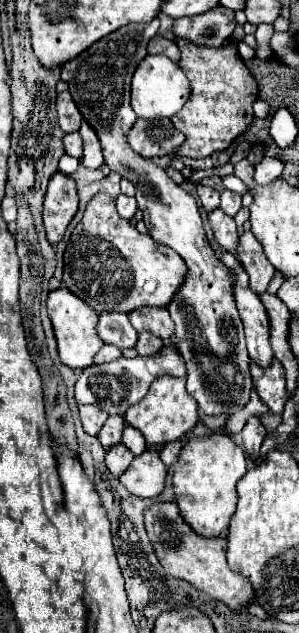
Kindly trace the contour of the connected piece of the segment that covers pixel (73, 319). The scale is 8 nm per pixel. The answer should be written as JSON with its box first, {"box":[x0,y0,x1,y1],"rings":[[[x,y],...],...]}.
{"box":[47,287,103,369],"rings":[[[59,287],[49,293],[47,311],[49,311],[51,323],[53,323],[53,331],[55,331],[59,359],[71,369],[85,369],[85,367],[93,365],[95,353],[103,347],[103,341],[99,339],[99,335],[95,331],[97,313],[85,301],[81,301],[77,295],[73,295],[67,287]]]}

